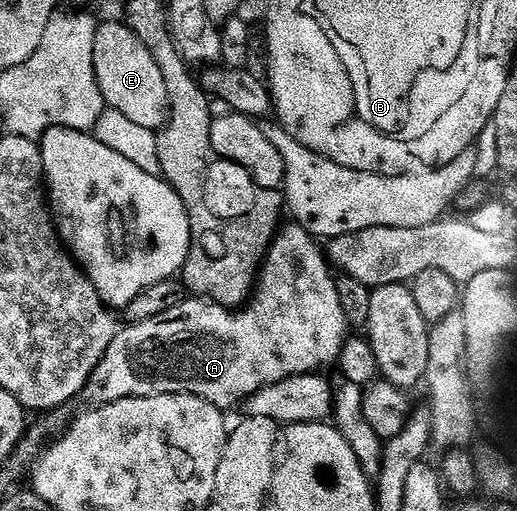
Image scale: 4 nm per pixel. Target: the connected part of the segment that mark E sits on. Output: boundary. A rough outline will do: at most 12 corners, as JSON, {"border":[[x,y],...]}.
{"border":[[120,21],[98,25],[94,72],[108,109],[166,125],[163,72]]}

